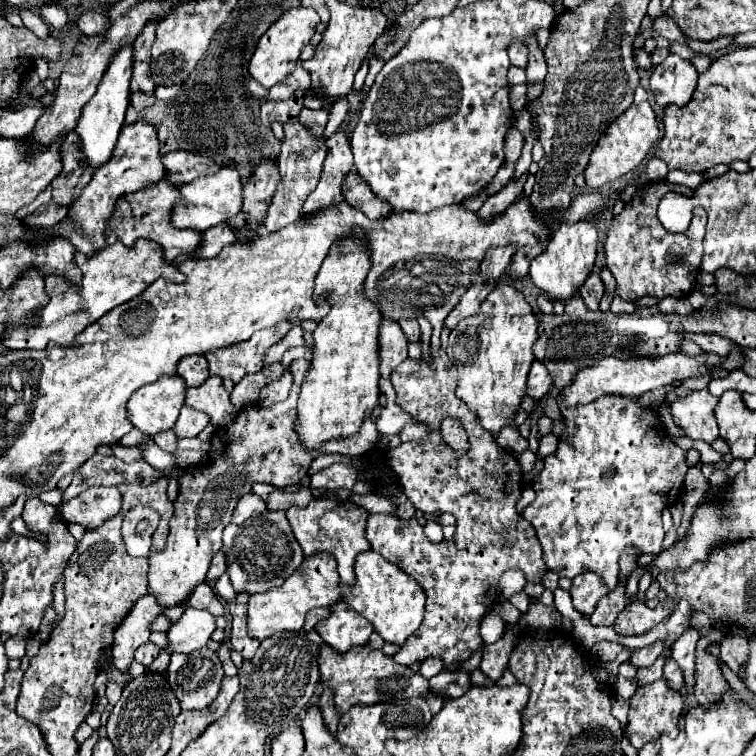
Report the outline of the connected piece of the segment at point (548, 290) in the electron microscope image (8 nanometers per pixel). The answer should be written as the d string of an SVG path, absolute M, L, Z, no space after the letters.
M581 220L577 224L561 224L553 234L551 240L537 258L531 260L531 280L533 284L543 290L551 300L569 300L573 298L587 276L593 272L595 266L595 252L597 252L597 230L591 222Z

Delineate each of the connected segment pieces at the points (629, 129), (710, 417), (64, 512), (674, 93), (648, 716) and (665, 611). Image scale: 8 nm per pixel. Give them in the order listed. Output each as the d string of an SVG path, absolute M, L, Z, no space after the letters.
M641 102L641 104L633 104L631 108L627 108L627 112L623 112L609 128L607 132L601 136L601 140L597 142L589 164L585 168L585 180L587 186L597 190L601 186L605 186L607 182L613 182L615 178L623 176L625 172L637 168L649 154L649 150L661 140L659 128L657 128L657 120L655 114L649 106L649 102Z
M695 390L685 400L677 400L669 406L675 424L687 438L715 442L719 438L719 426L715 420L717 398L707 390Z
M91 486L79 496L63 502L59 512L63 520L83 524L87 530L95 530L105 520L119 514L121 500L123 496L115 486Z
M669 54L661 64L651 72L651 92L659 106L677 104L683 106L691 100L691 94L697 84L697 70L691 62Z
M661 678L661 680L653 682L653 684L637 688L637 692L633 694L631 704L629 704L629 718L627 718L627 726L625 726L623 734L639 750L651 738L657 738L663 732L665 734L675 732L681 712L683 712L683 698L681 698L681 694L675 692L675 690L671 690L667 686L667 680Z
M667 598L663 602L657 604L657 608L647 608L643 602L635 600L631 602L615 620L615 632L621 636L639 636L649 632L651 628L655 628L659 622L663 622L665 618L671 616L671 612L675 610L677 602L673 598Z

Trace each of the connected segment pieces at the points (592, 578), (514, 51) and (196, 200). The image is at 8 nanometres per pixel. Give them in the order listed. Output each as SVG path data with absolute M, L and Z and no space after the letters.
M587 572L573 578L573 586L569 588L574 608L584 615L591 615L599 598L607 594L607 588L603 588L603 582L599 576Z
M511 44L511 48L509 48L509 60L513 66L527 68L527 62L529 62L527 54L529 54L527 44Z
M223 166L219 172L215 172L211 176L199 176L193 182L181 184L179 192L181 192L183 200L179 204L175 204L175 210L173 210L175 228L193 228L193 230L205 232L207 228L223 224L229 218L237 216L243 206L243 186L241 186L235 166L227 166L227 168Z

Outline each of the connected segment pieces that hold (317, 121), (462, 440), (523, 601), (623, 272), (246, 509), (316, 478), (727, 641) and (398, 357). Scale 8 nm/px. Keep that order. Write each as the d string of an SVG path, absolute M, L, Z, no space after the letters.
M303 108L301 116L299 116L299 122L311 126L317 136L323 136L325 126L329 122L329 112L327 110L309 110L309 108Z
M445 418L441 424L441 434L443 434L443 440L455 450L457 456L461 456L467 450L467 434L459 424L459 420Z
M519 592L519 594L515 594L515 596L511 596L509 598L509 602L521 612L521 614L525 614L527 610L529 610L529 606L531 606L531 598L527 596L527 594L523 594L523 592Z
M649 182L643 190L643 196L631 204L631 208L623 208L619 216L613 218L615 228L611 224L607 242L605 242L605 254L607 254L607 268L613 272L617 280L617 294L623 300L639 300L643 296L675 296L683 298L687 296L699 274L701 258L703 258L703 236L705 236L705 220L707 212L703 208L693 210L691 226L681 234L667 232L659 220L657 220L657 206L663 198L663 186L669 186L669 182Z
M245 494L233 510L233 524L243 524L251 516L259 516L265 510L267 510L265 500L261 500L257 494Z
M333 464L329 468L323 468L311 476L313 488L323 488L323 490L351 490L357 478L357 470L347 464Z
M725 636L719 644L721 648L721 658L723 662L735 672L735 674L741 674L745 664L747 664L747 658L749 658L749 642L747 640L741 640L737 636Z
M387 320L379 326L379 368L381 376L389 378L391 372L407 358L407 338L399 324L391 324Z

